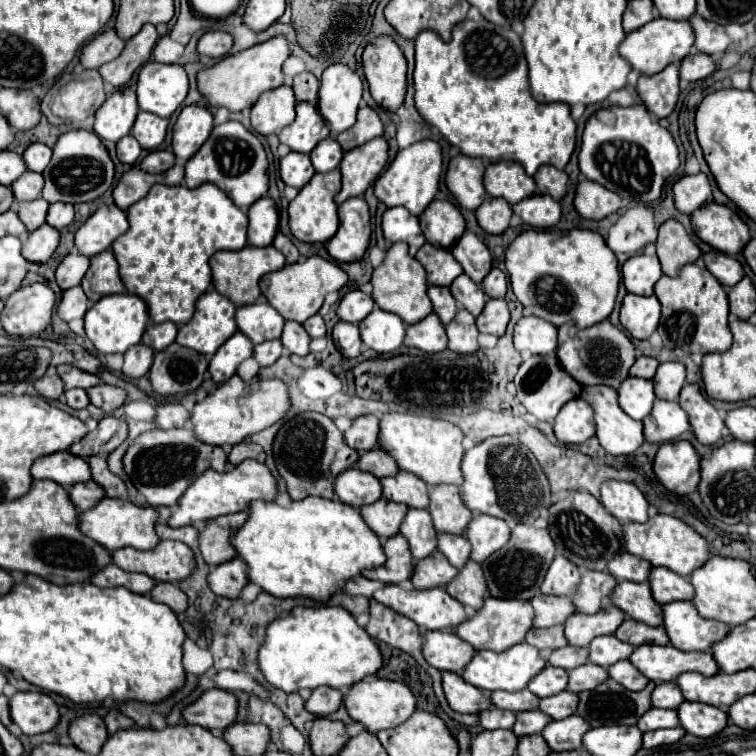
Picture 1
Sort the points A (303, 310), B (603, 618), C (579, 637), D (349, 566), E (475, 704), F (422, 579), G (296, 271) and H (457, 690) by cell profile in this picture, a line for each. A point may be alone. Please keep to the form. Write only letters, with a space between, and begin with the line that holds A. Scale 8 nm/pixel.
A G
B C
D
E H
F

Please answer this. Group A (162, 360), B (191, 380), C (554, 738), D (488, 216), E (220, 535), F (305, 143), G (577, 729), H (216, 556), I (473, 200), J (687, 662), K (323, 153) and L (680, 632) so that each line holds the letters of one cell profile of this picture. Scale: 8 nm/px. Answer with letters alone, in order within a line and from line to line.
A B
C G
D
E H
F
I
J
K
L

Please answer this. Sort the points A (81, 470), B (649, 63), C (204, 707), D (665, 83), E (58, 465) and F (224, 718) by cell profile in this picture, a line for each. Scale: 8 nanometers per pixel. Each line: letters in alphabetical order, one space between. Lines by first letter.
A E
B
C F
D

